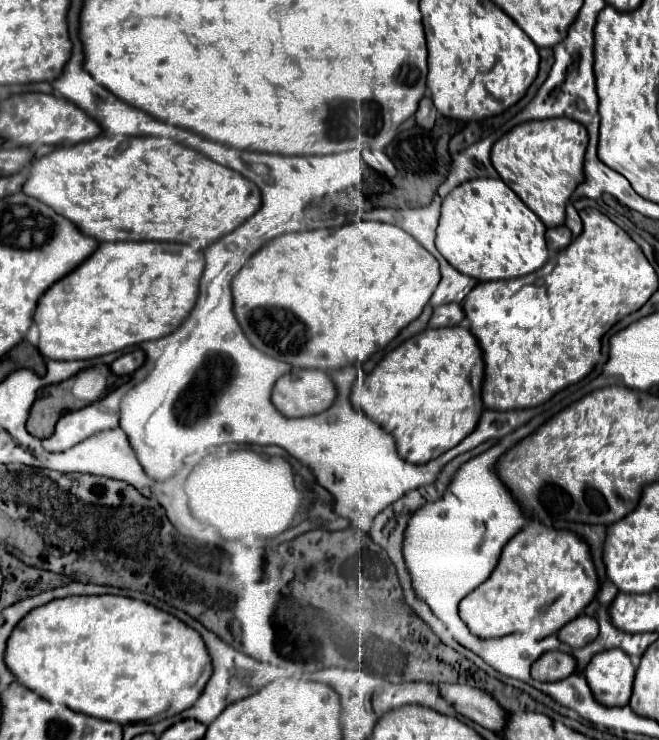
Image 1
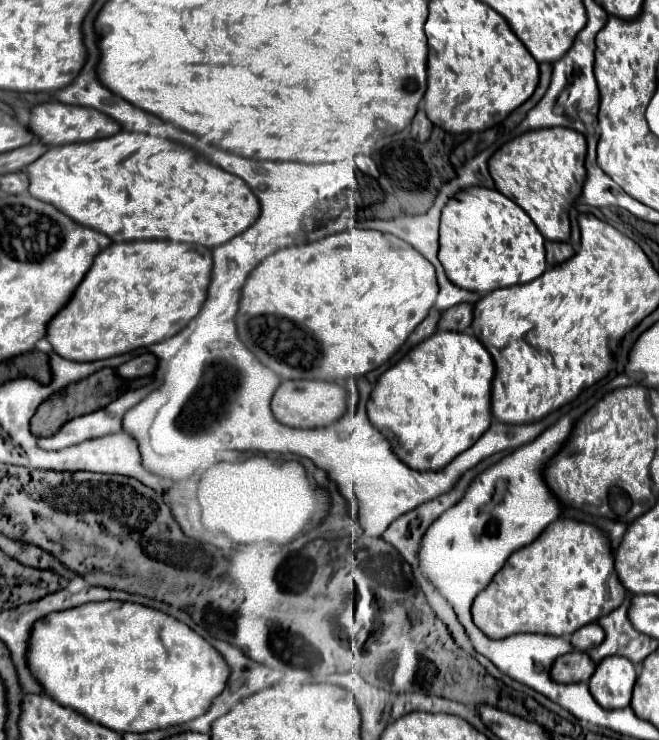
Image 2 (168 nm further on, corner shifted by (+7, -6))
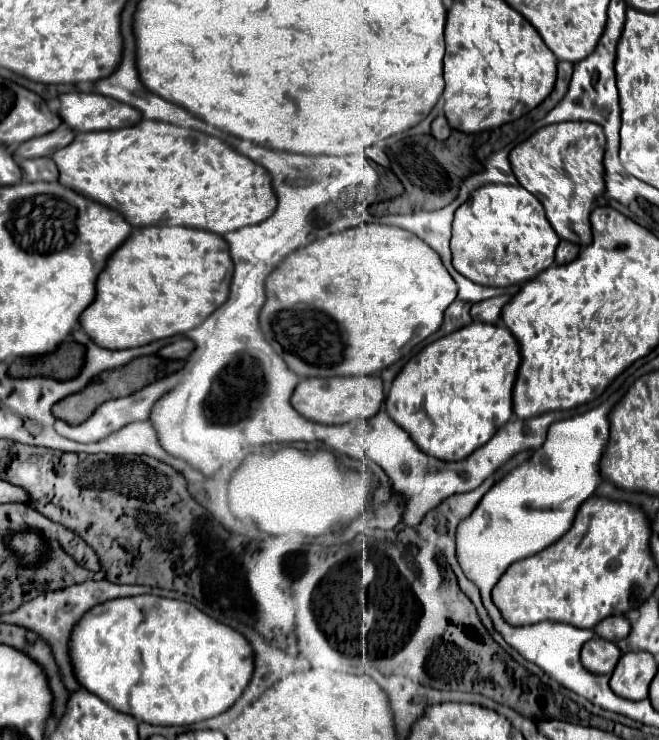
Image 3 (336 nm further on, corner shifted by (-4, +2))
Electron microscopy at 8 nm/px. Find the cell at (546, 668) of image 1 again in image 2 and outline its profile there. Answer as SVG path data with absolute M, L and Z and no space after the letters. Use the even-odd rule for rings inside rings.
M572 651L558 657L550 667L550 677L556 683L580 683L588 681L594 673L592 659L582 651Z

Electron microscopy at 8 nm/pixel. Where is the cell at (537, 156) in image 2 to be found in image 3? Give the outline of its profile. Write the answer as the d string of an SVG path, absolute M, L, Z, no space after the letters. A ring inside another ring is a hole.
M571 121L559 125L547 125L533 133L527 141L519 143L511 153L509 161L521 187L533 193L545 207L545 215L555 233L579 247L591 243L589 215L593 203L605 193L605 133L603 127L591 121Z

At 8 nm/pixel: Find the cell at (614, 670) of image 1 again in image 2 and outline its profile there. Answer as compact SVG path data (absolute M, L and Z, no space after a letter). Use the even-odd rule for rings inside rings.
M608 657L596 665L594 675L588 681L592 697L604 709L622 709L630 705L632 687L636 681L634 665L624 657Z

